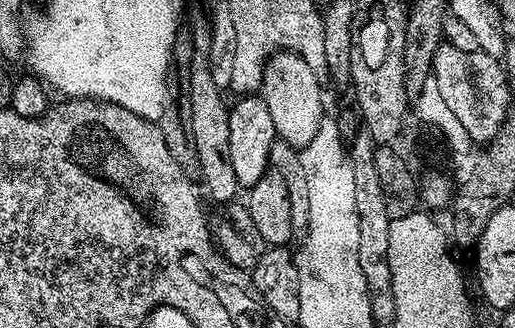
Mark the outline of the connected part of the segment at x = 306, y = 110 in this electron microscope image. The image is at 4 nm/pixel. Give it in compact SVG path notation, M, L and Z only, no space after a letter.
M275 51L266 61L266 68L262 70L262 85L260 98L268 105L268 114L272 116L272 125L276 125L279 140L285 140L288 146L301 149L309 145L312 137L316 137L316 129L320 129L320 121L324 118L322 111L322 87L320 76L308 65L303 55L294 51Z

